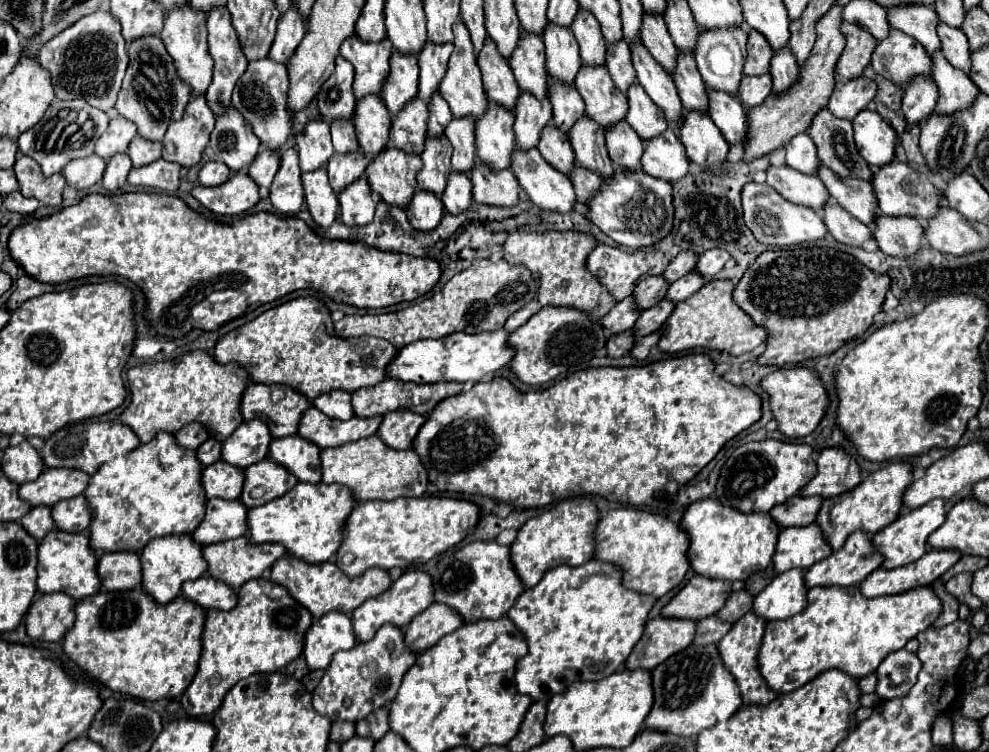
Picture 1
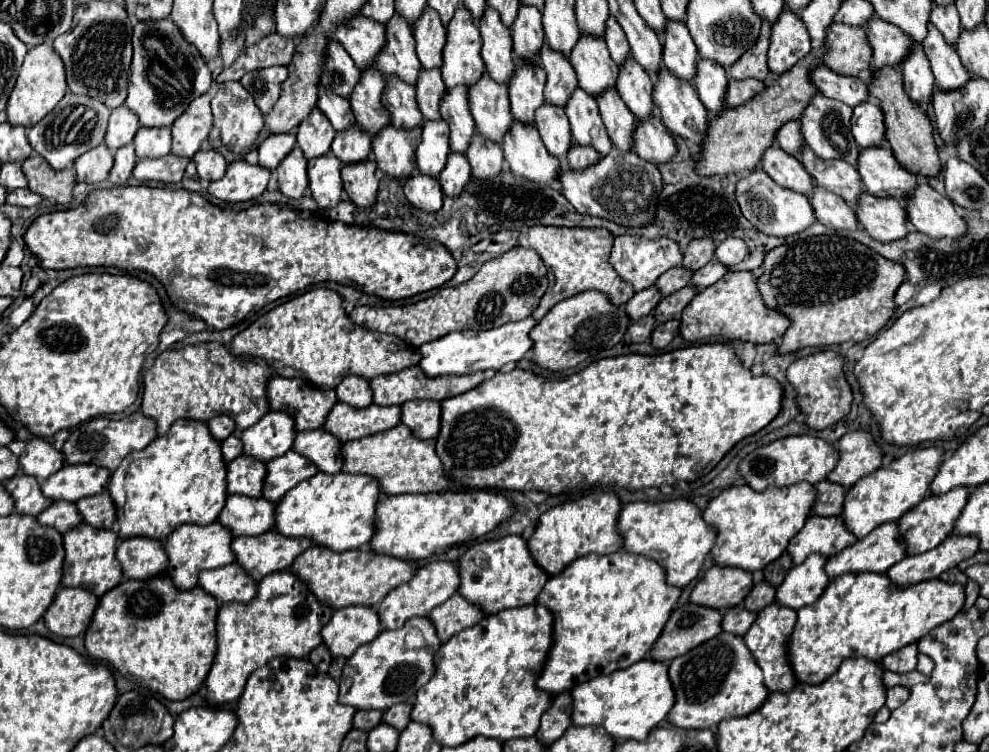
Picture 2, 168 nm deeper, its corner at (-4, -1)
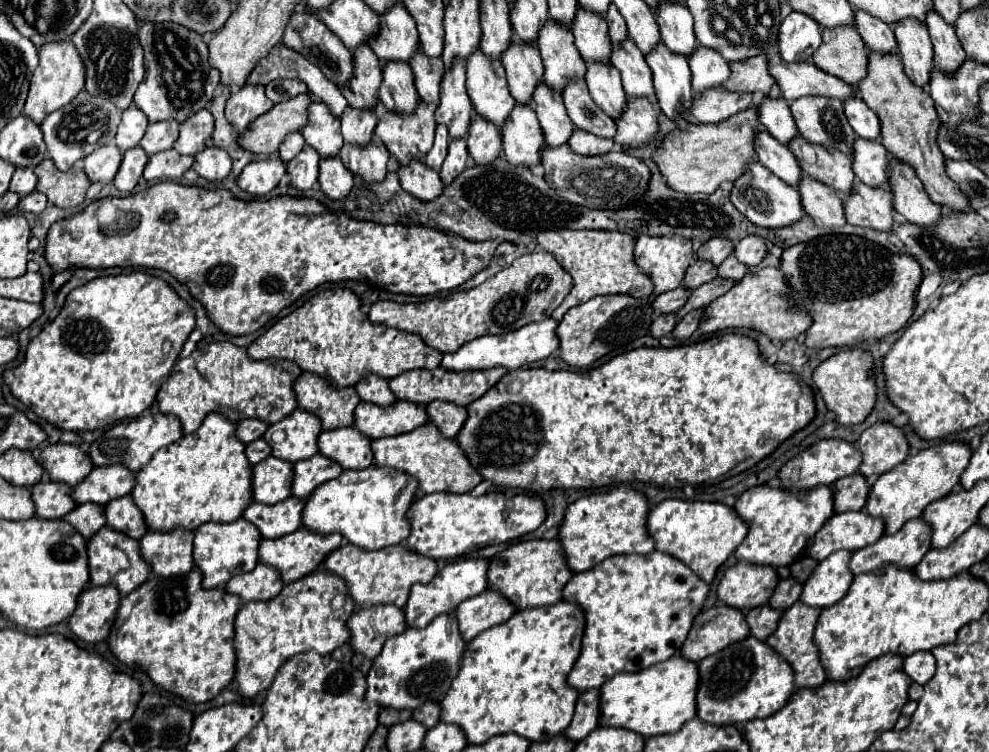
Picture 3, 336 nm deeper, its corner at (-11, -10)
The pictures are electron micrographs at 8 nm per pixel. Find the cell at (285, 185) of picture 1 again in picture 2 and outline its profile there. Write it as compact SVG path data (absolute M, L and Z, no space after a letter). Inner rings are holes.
M297 145L281 161L281 165L275 169L275 173L277 173L279 189L291 199L301 199L309 181L307 181L307 159L303 157L303 151Z

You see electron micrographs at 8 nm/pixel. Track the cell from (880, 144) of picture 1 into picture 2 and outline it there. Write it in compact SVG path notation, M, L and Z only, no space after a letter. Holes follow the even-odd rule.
M863 101L857 107L853 107L851 127L853 127L853 137L859 147L881 145L883 133L885 133L883 111L877 105Z

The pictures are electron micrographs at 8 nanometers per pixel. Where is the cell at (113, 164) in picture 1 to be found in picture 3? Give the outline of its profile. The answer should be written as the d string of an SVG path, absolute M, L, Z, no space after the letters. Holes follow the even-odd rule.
M140 146L130 148L128 152L124 152L120 170L118 170L116 178L114 178L114 186L120 192L130 192L138 184L146 162L148 162L148 156L146 156L146 152Z

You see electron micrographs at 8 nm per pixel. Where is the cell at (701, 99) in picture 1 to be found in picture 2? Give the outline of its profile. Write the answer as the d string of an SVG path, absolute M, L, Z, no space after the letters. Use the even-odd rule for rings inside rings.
M667 19L663 29L663 65L677 77L693 81L697 67L697 49L685 23Z

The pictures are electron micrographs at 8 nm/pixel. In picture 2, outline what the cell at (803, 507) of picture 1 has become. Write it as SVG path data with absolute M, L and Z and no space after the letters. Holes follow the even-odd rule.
M827 479L817 483L817 501L813 507L815 515L829 517L829 515L841 515L843 511L843 501L845 501L847 487L839 483L831 483Z

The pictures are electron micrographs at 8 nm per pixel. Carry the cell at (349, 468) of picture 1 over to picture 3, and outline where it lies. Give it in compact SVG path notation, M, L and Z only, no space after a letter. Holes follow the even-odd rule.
M424 424L400 436L372 440L372 452L374 452L374 466L390 466L416 478L422 496L434 492L464 494L470 492L482 480L480 474L468 464L468 460L464 460L466 456L456 444L456 440L444 438L432 424Z

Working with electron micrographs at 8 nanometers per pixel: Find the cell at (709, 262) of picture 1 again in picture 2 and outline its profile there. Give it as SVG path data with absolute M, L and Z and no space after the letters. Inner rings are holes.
M729 237L729 239L725 239L725 241L717 247L715 257L717 257L721 263L725 263L727 267L733 267L733 265L741 263L741 261L747 257L747 253L749 253L749 251L747 251L747 245L745 245L743 239Z

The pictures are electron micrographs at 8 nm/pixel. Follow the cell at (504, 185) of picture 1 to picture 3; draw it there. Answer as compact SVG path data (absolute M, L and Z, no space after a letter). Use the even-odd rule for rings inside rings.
M476 116L468 132L468 152L476 164L490 164L500 156L502 134L498 128Z

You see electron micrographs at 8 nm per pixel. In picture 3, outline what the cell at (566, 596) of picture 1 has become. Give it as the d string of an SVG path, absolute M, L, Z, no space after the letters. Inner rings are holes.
M656 550L648 556L612 556L612 560L604 560L604 564L596 564L596 568L590 568L588 572L574 574L562 592L562 600L582 608L586 626L582 652L568 674L568 686L578 692L600 688L618 672L636 672L672 658L686 640L692 620L700 612L708 590L708 584L698 580L698 576L688 566Z

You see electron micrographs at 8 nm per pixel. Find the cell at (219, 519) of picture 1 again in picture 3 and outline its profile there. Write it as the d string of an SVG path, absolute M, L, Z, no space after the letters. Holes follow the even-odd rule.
M286 498L284 502L272 506L252 502L244 510L242 518L252 522L260 530L262 538L280 538L300 528L302 506L304 500L296 500L296 498Z

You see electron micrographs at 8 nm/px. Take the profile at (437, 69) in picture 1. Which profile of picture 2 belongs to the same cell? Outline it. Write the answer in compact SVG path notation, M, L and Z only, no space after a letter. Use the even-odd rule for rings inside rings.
M429 5L413 23L413 37L417 41L417 57L425 69L441 67L441 51L445 47L445 27Z

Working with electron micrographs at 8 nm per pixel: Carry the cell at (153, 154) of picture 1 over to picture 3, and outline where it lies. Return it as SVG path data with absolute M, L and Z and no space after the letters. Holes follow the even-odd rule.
M164 120L164 122L154 122L148 126L144 138L140 140L140 146L148 156L154 156L156 152L170 150L176 142L178 136L178 122L176 120Z

